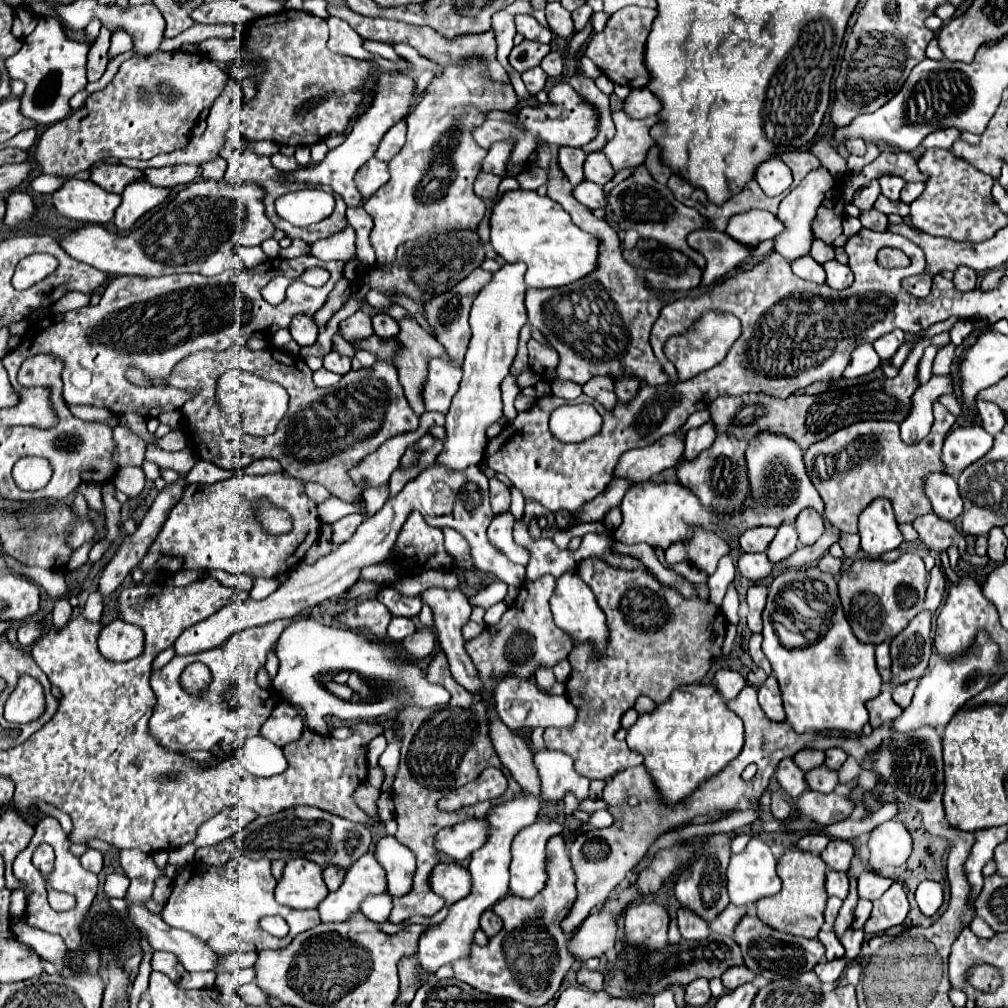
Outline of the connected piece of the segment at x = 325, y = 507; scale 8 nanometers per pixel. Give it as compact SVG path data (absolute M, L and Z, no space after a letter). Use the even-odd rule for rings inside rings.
M331 496L331 498L317 504L317 512L319 512L321 522L337 522L339 518L343 518L343 516L347 516L351 512L359 512L359 510L353 508L353 504L343 502L337 496Z

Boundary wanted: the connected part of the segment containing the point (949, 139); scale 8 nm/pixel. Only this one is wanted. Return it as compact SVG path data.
M947 128L947 130L937 130L933 134L929 134L921 146L923 148L943 148L943 150L949 150L953 146L955 140L961 138L961 132L955 130L955 128Z

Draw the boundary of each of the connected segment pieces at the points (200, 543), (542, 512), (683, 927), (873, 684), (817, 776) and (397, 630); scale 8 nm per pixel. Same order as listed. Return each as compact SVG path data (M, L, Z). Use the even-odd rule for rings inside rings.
M239 474L239 476L227 478L227 480L215 482L211 486L189 484L189 486L185 486L181 500L169 512L167 522L165 522L163 530L159 532L159 538L149 548L147 556L141 560L141 568L147 572L167 572L167 570L179 572L179 570L215 570L215 568L219 568L219 570L227 570L233 574L251 574L255 578L273 578L277 574L289 572L297 562L303 560L303 556L311 548L311 544L319 540L319 534L321 534L319 528L321 528L321 522L317 518L313 500L305 494L301 482L293 480L287 474L267 474L267 476ZM259 502L269 502L271 506L285 510L293 520L293 528L281 536L267 534L261 520L255 514L249 516L249 510L253 510L253 504L259 504Z
M526 502L525 513L522 520L524 524L529 525L532 518L539 518L539 516L547 518L549 526L555 526L555 516L553 516L547 508L543 508L539 502Z
M679 908L677 920L679 920L679 932L683 940L703 940L709 936L707 922L699 920L699 916L695 916L693 912Z
M811 566L801 570L787 570L773 578L773 582L769 584L767 608L763 612L763 652L769 658L773 674L781 686L787 716L785 720L795 732L837 730L861 734L863 726L869 722L865 702L879 696L883 680L875 666L875 646L861 644L853 636L839 604L837 580L831 574L823 574L817 566ZM779 578L783 578L783 582ZM771 598L775 598L777 610L785 608L791 618L803 622L803 636L809 644L807 648L787 650L779 644L779 638L771 624L773 612L777 616ZM837 650L841 650L841 656L835 656Z
M819 766L815 770L809 770L805 774L805 780L807 780L809 788L811 790L817 790L817 792L833 792L835 784L839 782L837 772L835 770L829 770L827 766Z
M393 618L389 628L387 628L387 638L391 642L399 642L399 640L411 636L413 632L415 632L413 620L409 620L409 618Z

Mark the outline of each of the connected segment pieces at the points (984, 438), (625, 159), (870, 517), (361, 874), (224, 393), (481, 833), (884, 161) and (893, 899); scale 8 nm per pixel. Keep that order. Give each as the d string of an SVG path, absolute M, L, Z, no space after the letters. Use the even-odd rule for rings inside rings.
M967 424L951 430L943 446L943 464L947 474L959 474L965 466L985 456L993 446L993 436L981 430L979 424Z
M621 110L611 112L613 122L617 126L615 138L603 148L603 154L613 166L613 172L621 172L625 168L637 168L643 164L647 150L655 144L649 136L649 128L657 122L655 116L645 120L631 120Z
M875 498L859 514L859 536L861 548L869 556L879 556L883 552L899 548L903 534L897 528L895 512L891 502L885 498Z
M373 852L363 854L345 874L345 880L339 890L331 892L323 904L319 904L319 914L321 922L345 922L353 912L361 908L361 902L367 896L383 894L387 880L385 872L375 860Z
M229 370L217 380L217 404L225 412L227 422L251 436L267 436L277 430L289 408L287 390L271 380L255 376L251 372Z
M469 818L451 828L445 828L437 834L435 846L439 852L447 854L455 862L469 858L475 850L479 850L489 836L489 822Z
M881 152L879 158L871 164L867 164L859 176L853 178L853 186L847 190L847 202L851 202L853 192L867 184L873 178L879 178L883 174L901 176L905 182L925 182L925 176L917 168L917 158L907 152Z
M895 882L879 900L873 902L873 912L865 922L867 934L883 934L885 930L903 924L909 912L907 890L903 884Z

